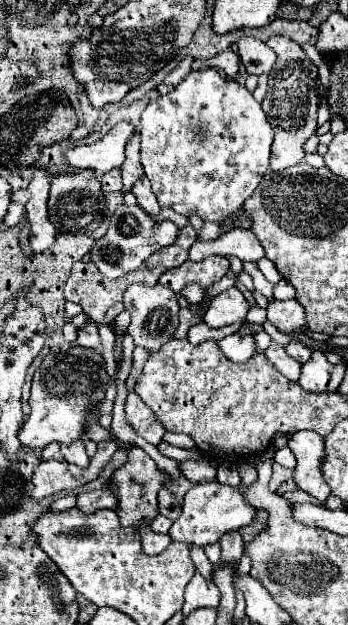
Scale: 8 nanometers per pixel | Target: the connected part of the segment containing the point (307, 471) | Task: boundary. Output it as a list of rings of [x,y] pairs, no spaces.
[[[298,431],[290,435],[288,447],[296,457],[296,485],[322,503],[330,495],[330,487],[320,473],[320,461],[324,457],[324,439],[318,437],[318,433],[314,431]]]

